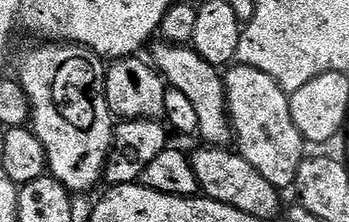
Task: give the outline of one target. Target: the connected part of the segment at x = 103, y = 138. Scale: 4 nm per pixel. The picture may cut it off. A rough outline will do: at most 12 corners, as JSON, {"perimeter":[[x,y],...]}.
{"perimeter":[[40,42],[20,60],[32,133],[73,194],[104,180],[106,64]]}

